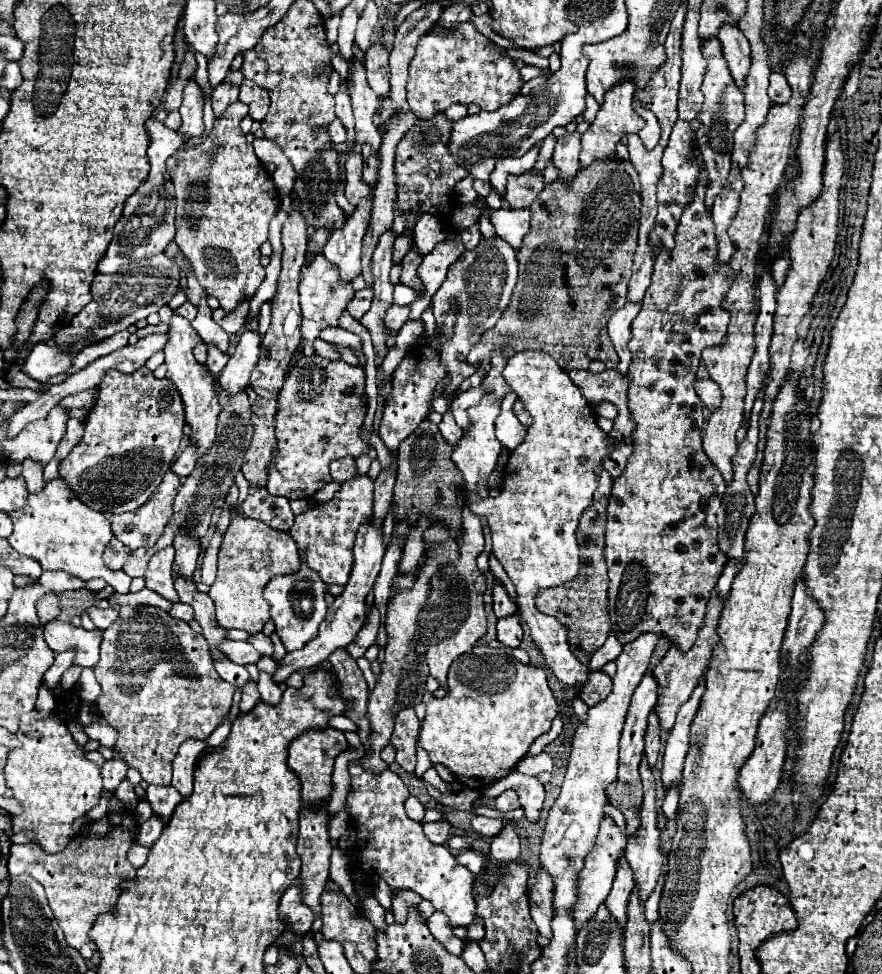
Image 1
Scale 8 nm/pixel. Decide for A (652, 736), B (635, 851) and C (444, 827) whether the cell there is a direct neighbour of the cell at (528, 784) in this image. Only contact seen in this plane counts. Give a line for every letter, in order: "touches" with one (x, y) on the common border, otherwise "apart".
A: apart
B: apart
C: apart

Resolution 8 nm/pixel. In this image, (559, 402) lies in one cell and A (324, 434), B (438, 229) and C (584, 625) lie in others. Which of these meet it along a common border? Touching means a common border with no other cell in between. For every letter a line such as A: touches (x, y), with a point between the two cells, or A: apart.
A: apart
B: apart
C: touches (574, 575)

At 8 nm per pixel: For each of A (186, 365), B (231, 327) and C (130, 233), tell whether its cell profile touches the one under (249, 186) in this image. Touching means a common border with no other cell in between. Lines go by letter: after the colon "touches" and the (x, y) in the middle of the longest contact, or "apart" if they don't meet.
A: apart
B: touches (231, 310)
C: touches (173, 191)

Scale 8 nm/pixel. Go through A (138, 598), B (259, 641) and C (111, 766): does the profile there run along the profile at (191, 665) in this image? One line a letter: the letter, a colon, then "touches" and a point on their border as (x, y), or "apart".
A: touches (144, 605)
B: apart
C: touches (123, 758)

